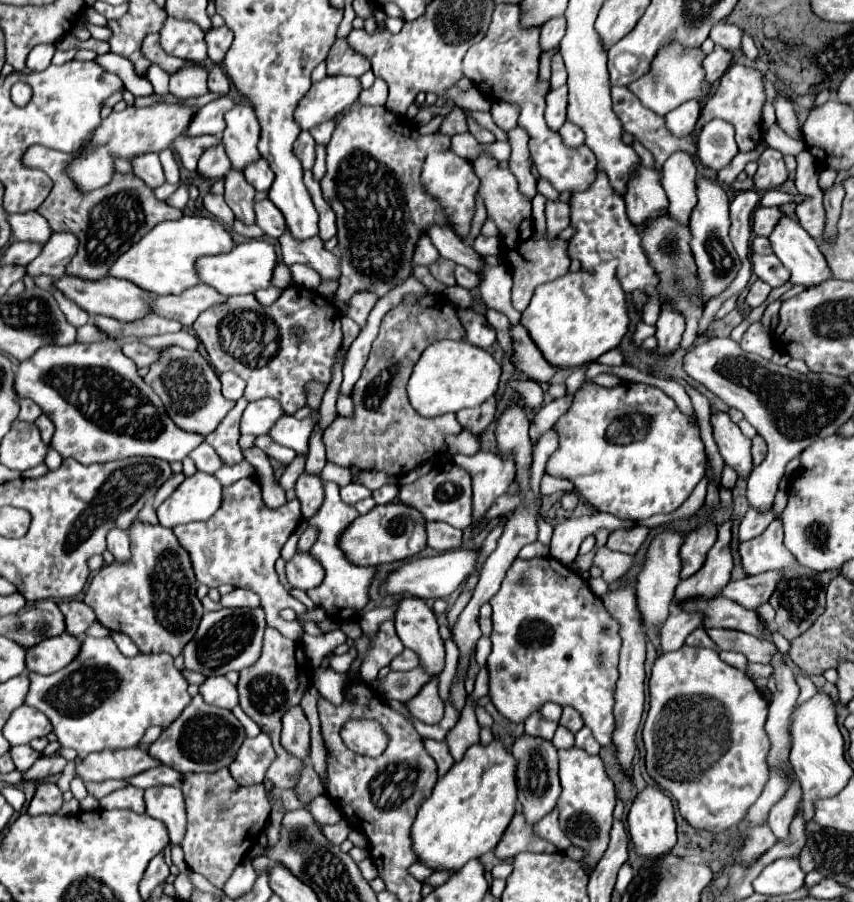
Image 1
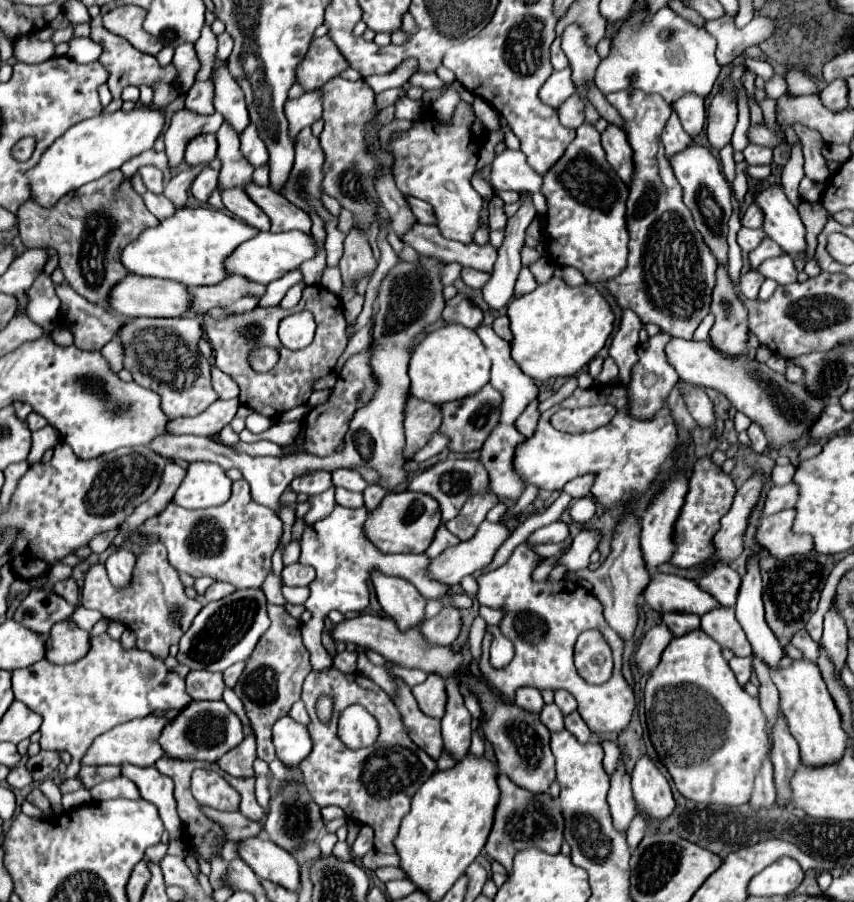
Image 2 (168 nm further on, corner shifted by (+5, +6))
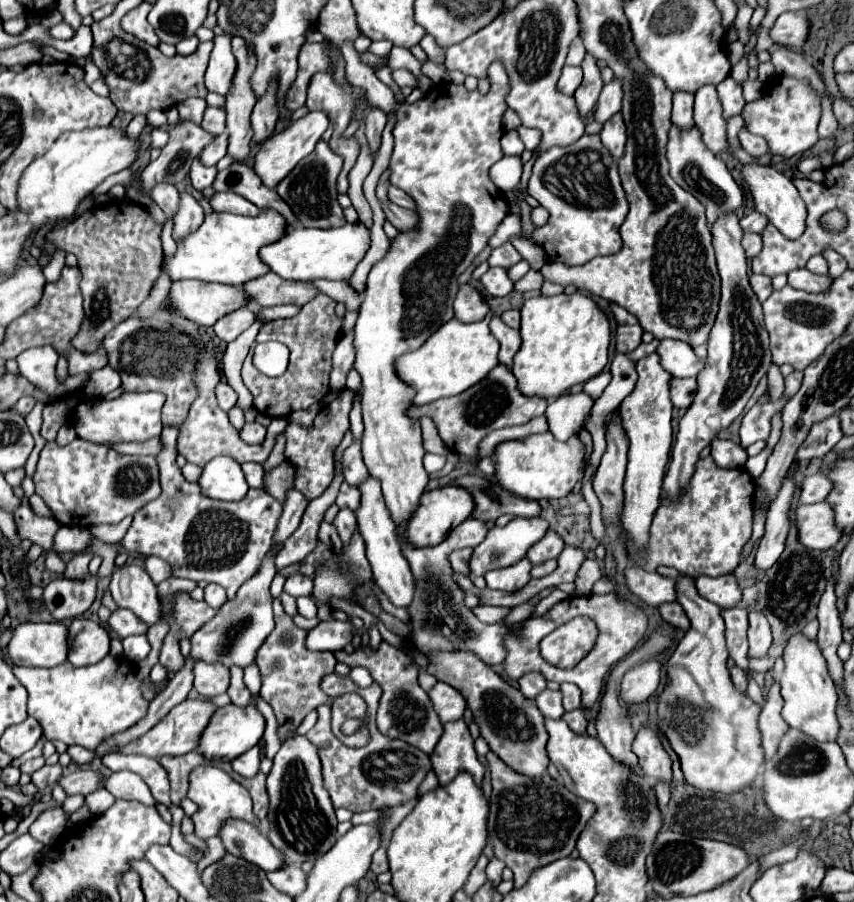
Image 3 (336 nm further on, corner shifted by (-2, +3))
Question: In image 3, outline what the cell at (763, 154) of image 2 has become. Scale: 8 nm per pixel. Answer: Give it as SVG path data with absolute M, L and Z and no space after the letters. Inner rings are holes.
M741 129L741 131L739 131L739 143L741 143L741 147L743 147L749 155L753 155L753 157L761 157L761 155L769 153L769 147L767 147L765 139L749 133L747 129Z

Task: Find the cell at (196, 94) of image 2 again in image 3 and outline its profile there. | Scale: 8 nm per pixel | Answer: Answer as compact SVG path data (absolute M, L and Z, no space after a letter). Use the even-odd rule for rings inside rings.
M207 107L205 111L205 119L201 123L201 127L205 131L209 131L213 137L221 135L225 131L225 111L217 109L217 107Z

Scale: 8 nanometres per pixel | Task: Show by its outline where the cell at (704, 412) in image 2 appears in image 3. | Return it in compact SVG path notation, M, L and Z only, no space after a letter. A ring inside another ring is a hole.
M673 377L669 381L669 395L671 395L671 401L675 407L687 409L689 403L693 403L695 393L697 393L697 379L693 379L693 377L687 377L687 379Z

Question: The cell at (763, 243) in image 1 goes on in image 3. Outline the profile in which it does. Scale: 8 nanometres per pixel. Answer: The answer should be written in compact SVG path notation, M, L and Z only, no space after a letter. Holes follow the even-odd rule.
M745 233L745 235L743 235L743 247L745 247L745 251L747 251L747 257L753 259L753 257L763 249L761 235L757 235L757 233Z

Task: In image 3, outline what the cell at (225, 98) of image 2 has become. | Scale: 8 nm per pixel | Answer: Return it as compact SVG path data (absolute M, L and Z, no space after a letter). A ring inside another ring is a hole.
M229 33L215 35L213 43L215 47L211 51L209 67L205 73L205 87L211 93L227 95L231 87L231 79L233 79L233 69L237 67L233 53L231 53L231 35Z

